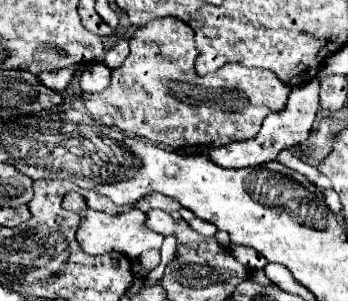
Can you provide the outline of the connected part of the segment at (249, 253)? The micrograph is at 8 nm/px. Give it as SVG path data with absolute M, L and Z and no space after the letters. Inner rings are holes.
M230 246L230 250L232 250L234 258L251 271L264 269L266 264L268 264L268 260L264 256L260 256L254 248L248 248L248 246Z

